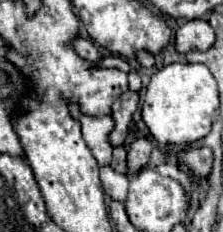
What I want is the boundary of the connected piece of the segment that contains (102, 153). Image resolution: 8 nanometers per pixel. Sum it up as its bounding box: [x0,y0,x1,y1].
[69,101,113,167]

